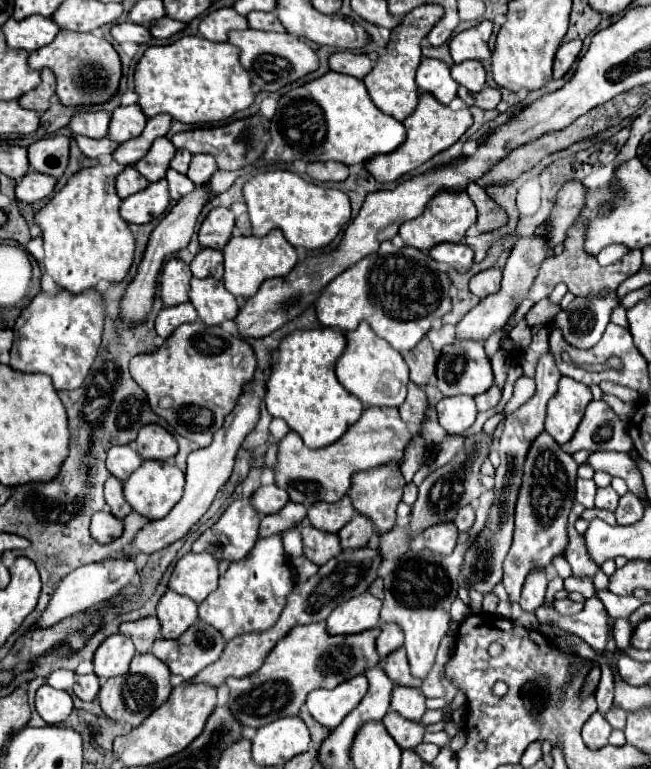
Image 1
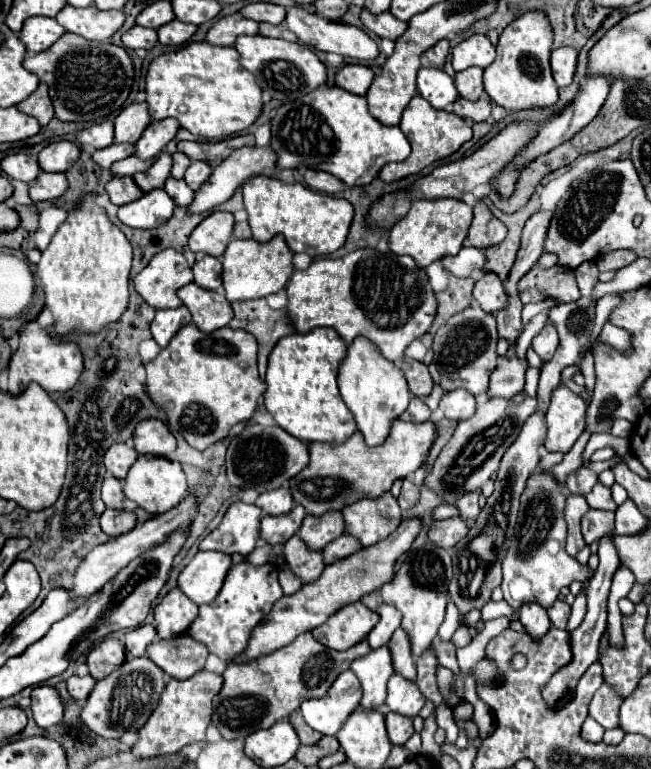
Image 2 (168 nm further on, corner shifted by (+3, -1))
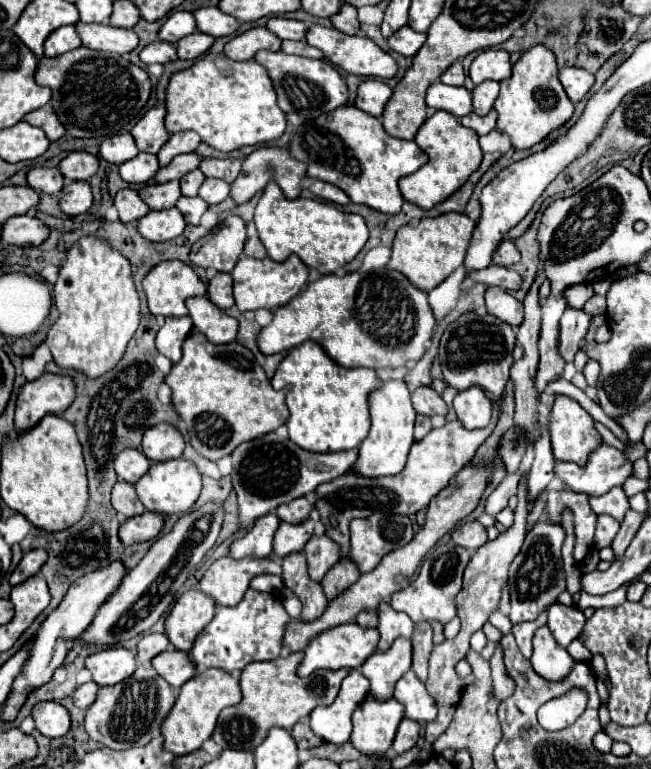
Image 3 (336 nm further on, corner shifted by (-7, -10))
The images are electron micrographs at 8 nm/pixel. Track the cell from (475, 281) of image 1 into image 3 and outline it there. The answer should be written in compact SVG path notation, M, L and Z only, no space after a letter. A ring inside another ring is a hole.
M489 286L485 292L485 302L489 314L501 318L511 326L519 326L523 322L523 304L515 300L507 290L499 286Z

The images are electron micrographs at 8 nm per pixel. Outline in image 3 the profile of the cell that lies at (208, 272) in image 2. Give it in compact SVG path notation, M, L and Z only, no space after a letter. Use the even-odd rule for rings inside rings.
M219 272L211 282L209 282L209 298L213 304L217 304L221 310L231 308L235 304L233 300L233 278L231 274Z

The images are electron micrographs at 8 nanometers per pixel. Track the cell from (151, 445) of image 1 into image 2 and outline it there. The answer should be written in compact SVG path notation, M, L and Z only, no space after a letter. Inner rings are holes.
M145 419L135 427L135 449L141 455L159 455L171 457L177 449L177 441L167 429L167 425L159 419Z

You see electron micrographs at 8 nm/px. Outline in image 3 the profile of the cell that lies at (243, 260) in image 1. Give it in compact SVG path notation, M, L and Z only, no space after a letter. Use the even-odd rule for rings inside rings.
M243 256L231 274L233 274L235 304L241 312L259 310L259 308L275 310L301 292L301 288L307 284L309 268L297 256L289 256L285 262L273 262L269 258L257 260L257 258Z

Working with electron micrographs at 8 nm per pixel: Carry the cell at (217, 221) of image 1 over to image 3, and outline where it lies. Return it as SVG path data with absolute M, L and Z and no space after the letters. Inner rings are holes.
M229 214L223 222L217 224L215 230L211 230L191 246L189 260L201 268L231 272L243 254L245 238L245 222L239 216Z

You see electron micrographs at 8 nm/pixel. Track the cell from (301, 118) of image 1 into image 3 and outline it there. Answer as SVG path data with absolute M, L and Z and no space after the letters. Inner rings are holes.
M357 106L337 108L335 112L329 112L327 116L319 116L317 120L305 122L303 126L299 126L291 138L291 154L309 166L307 176L335 184L349 196L351 202L365 204L365 206L369 206L377 212L389 214L389 216L399 214L401 206L403 206L403 196L397 186L399 178L413 174L429 160L427 154L415 142L407 142L407 140L389 136L383 130L383 124L379 118L373 118L371 114L361 112Z

